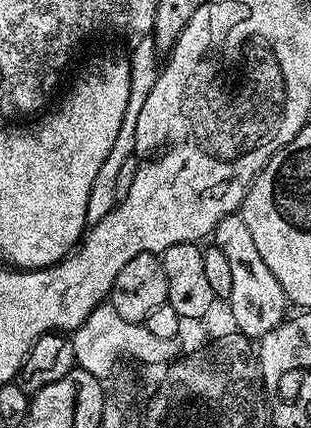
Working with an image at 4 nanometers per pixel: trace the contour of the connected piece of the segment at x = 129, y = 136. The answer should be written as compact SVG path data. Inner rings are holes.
M140 38L135 41L136 49L133 50L132 56L127 57L128 73L130 74L130 102L126 106L126 118L118 130L118 138L114 138L114 146L110 154L106 154L106 162L98 166L98 175L94 177L94 186L90 186L90 202L88 203L88 224L94 225L110 210L115 208L118 203L116 190L118 188L118 170L122 170L122 162L126 162L128 156L133 155L136 151L136 123L138 117L142 114L143 103L146 102L146 94L154 90L154 82L160 76L161 65L156 64L158 53L156 51L156 41L152 38Z

